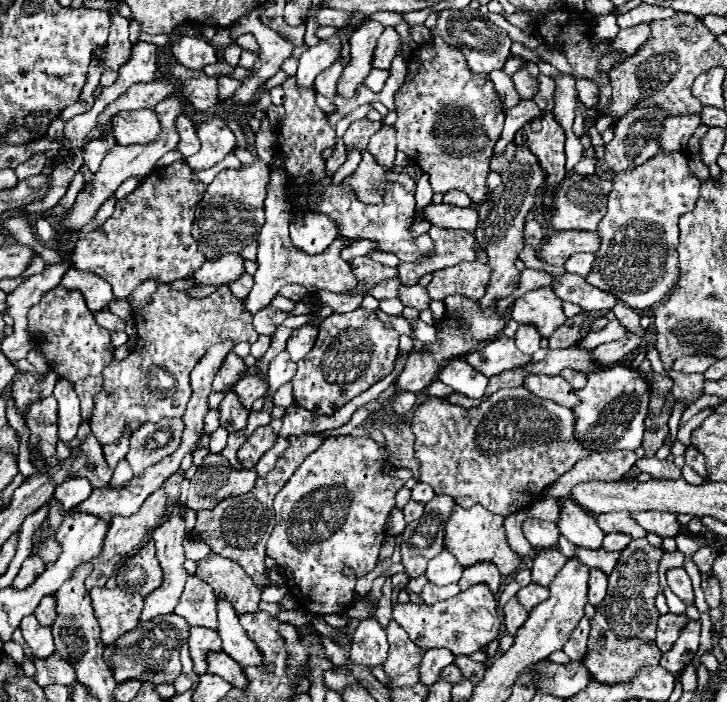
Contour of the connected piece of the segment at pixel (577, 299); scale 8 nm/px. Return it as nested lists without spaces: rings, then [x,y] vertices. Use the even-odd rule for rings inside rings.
[[[564,273],[554,279],[552,289],[560,299],[576,303],[584,311],[612,311],[616,305],[616,297],[612,293],[590,287],[580,275]]]

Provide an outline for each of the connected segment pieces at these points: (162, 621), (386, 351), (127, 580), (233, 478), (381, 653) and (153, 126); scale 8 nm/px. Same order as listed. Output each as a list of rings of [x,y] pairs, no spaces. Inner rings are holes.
[[[176,613],[154,617],[148,623],[142,623],[134,631],[128,631],[120,639],[116,639],[118,643],[112,645],[114,653],[108,659],[108,667],[112,667],[116,683],[124,683],[128,679],[150,681],[154,685],[174,683],[174,679],[182,673],[180,649],[186,639],[188,639],[188,623],[182,617],[178,617]]]
[[[356,309],[352,313],[332,313],[320,323],[320,335],[312,351],[300,359],[298,371],[290,381],[294,387],[294,401],[318,415],[332,415],[342,405],[370,389],[394,369],[398,355],[398,333],[386,329],[374,311]]]
[[[152,539],[118,567],[116,581],[120,589],[140,593],[142,597],[150,595],[162,585],[162,569],[156,559],[156,547]]]
[[[208,453],[194,477],[186,505],[194,511],[212,509],[228,497],[248,493],[256,483],[256,469],[236,469],[220,453]]]
[[[374,617],[360,621],[350,645],[350,659],[358,665],[376,667],[376,665],[384,665],[386,655],[388,655],[386,631],[378,625]]]
[[[152,109],[120,111],[112,117],[112,133],[120,145],[144,145],[156,139],[160,123]]]

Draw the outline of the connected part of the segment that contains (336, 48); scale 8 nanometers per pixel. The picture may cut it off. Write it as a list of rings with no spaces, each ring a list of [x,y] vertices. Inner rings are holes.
[[[350,15],[348,23],[344,23],[342,27],[336,29],[336,33],[328,39],[320,39],[314,47],[308,47],[302,57],[300,57],[300,65],[298,65],[298,87],[312,87],[314,79],[318,73],[322,73],[324,69],[332,67],[332,63],[340,57],[340,49],[342,49],[342,31],[346,27],[356,29],[360,25],[360,19],[366,19],[366,15]]]

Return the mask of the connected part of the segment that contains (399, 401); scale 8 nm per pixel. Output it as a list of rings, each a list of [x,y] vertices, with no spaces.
[[[402,391],[400,395],[396,395],[396,397],[392,399],[392,411],[398,413],[398,415],[406,415],[406,413],[412,411],[414,403],[416,403],[416,395]]]

